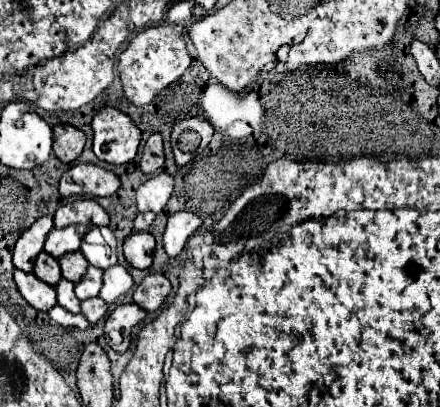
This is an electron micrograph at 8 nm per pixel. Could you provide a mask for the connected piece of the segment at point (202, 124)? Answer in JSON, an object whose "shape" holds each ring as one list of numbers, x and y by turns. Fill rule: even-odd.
{"shape":[[187,118,187,120,181,120,181,122,175,124,175,128,177,130,195,130,201,136,201,144,199,144,199,150,197,152,201,152,203,148,207,148,207,144,209,144,209,140,213,136,213,126,207,120,203,120,203,118]]}

